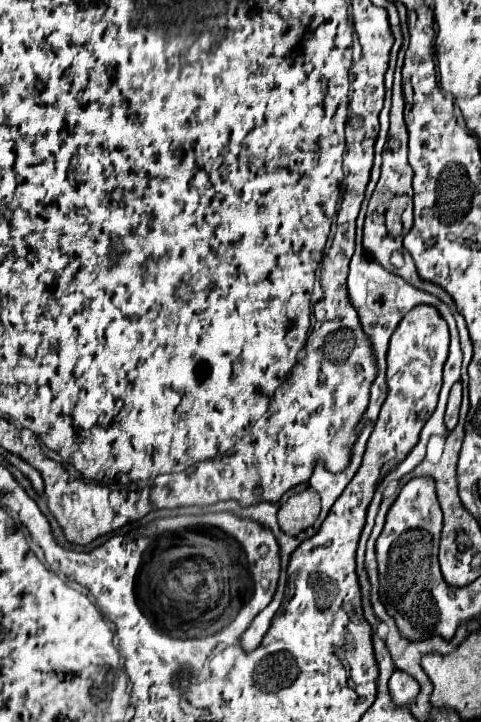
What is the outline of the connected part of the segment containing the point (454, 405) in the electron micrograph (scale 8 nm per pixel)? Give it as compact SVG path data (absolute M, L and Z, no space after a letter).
M457 381L449 393L449 403L447 403L447 419L449 421L455 421L455 415L459 415L459 407L461 407L461 383Z

